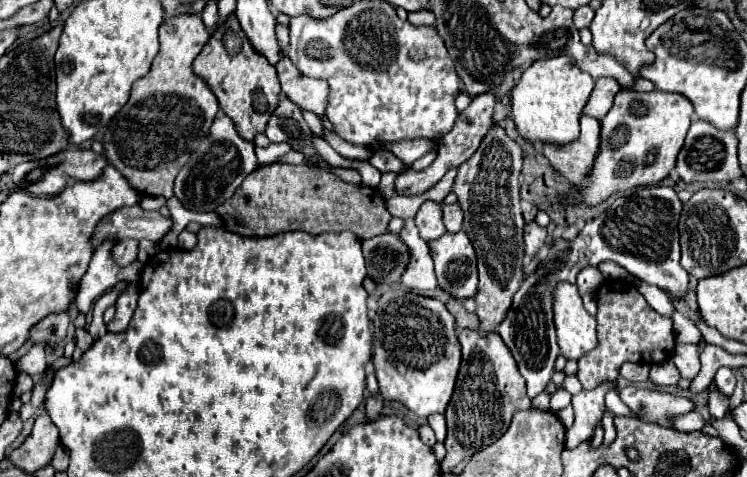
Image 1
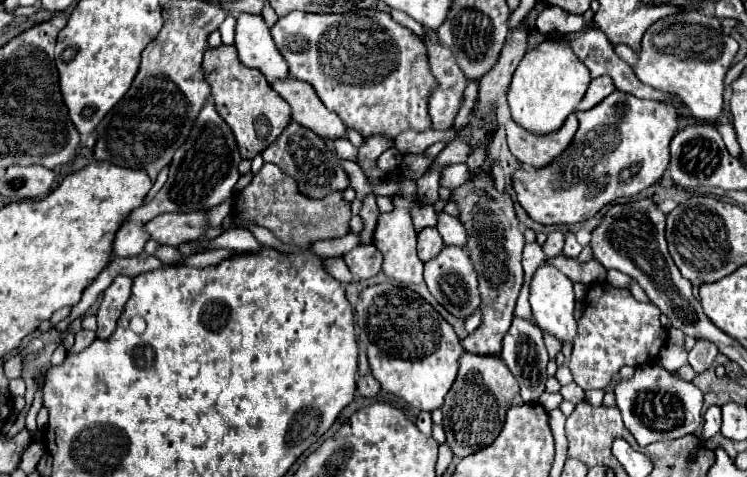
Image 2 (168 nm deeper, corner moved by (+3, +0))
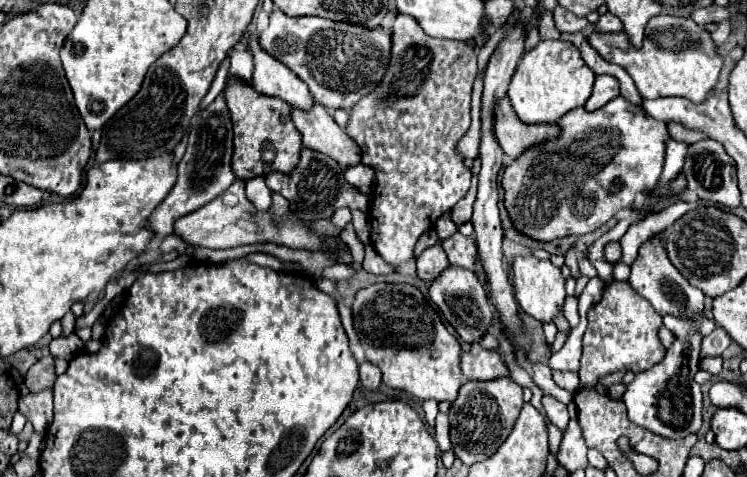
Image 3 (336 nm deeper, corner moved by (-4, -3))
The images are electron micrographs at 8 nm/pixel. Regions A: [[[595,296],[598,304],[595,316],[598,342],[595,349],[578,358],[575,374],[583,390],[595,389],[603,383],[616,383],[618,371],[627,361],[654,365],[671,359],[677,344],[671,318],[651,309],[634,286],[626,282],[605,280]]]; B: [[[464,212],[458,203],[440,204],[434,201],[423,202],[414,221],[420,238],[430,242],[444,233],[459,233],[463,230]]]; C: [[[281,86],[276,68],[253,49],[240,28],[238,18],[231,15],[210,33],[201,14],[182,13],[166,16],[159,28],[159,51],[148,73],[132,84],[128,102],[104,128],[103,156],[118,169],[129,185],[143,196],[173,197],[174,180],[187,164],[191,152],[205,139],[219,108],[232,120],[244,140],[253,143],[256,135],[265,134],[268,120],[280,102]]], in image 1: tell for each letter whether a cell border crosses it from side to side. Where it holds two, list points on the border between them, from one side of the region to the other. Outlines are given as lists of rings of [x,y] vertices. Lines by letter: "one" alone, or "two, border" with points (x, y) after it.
A: one
B: two, border (441, 204), (441, 219), (447, 231)
C: two, border (211, 34), (193, 59), (192, 69), (215, 96), (219, 107)

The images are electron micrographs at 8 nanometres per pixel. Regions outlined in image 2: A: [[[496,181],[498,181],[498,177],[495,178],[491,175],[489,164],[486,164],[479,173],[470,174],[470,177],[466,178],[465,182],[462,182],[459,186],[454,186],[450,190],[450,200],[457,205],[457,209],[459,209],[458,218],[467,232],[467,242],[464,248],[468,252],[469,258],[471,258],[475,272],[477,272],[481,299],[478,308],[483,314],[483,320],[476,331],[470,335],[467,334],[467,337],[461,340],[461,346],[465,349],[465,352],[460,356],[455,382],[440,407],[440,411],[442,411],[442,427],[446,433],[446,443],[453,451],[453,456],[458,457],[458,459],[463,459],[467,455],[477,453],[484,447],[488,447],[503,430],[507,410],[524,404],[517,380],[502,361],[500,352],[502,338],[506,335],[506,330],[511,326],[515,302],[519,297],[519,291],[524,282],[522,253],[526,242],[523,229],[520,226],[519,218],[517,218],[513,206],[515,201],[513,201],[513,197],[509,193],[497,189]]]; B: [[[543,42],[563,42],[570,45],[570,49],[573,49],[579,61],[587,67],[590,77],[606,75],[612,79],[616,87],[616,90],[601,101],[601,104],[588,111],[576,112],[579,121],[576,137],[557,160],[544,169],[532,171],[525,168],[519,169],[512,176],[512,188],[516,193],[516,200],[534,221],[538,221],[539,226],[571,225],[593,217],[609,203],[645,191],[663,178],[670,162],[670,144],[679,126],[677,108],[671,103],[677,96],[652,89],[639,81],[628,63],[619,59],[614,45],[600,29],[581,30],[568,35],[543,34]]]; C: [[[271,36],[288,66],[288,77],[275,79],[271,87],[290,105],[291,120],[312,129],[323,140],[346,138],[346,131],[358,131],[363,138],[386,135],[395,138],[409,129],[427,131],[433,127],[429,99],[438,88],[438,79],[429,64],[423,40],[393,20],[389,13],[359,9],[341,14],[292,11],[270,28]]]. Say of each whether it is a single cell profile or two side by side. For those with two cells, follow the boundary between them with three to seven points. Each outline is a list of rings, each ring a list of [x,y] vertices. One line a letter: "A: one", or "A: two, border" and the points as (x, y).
A: two, border (465, 351), (481, 354), (499, 354)
B: two, border (616, 90), (623, 90), (641, 98), (650, 98), (670, 103)
C: two, border (290, 75), (309, 83), (318, 98), (348, 128)

